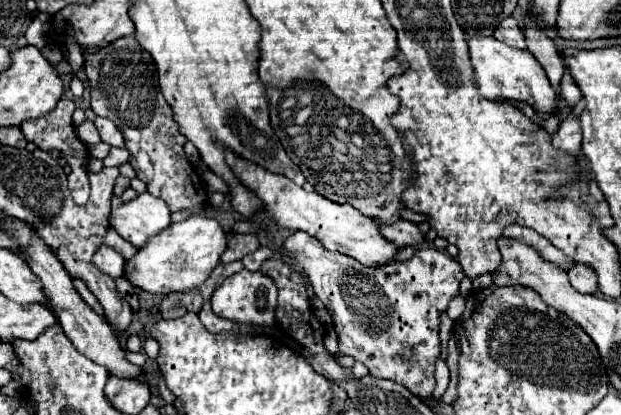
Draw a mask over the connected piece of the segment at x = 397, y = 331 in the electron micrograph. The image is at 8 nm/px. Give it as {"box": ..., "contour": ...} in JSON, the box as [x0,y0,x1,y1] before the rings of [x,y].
{"box":[283,232,465,398],"contour":[[[293,232],[287,236],[283,240],[283,248],[291,252],[291,262],[307,276],[315,296],[329,310],[339,338],[339,352],[363,362],[371,376],[389,378],[409,388],[415,396],[429,398],[431,390],[435,388],[433,370],[439,356],[439,312],[443,312],[449,300],[459,294],[459,282],[465,276],[459,262],[439,250],[419,248],[407,262],[391,262],[381,268],[367,268],[349,256],[323,248],[319,240],[305,232]]]}

